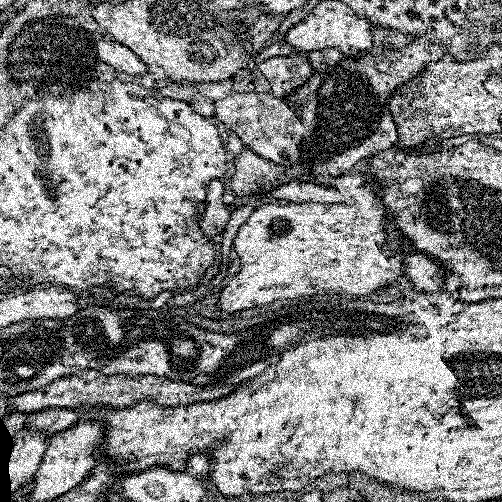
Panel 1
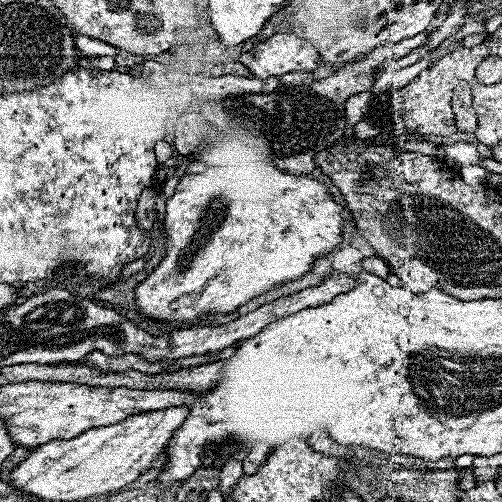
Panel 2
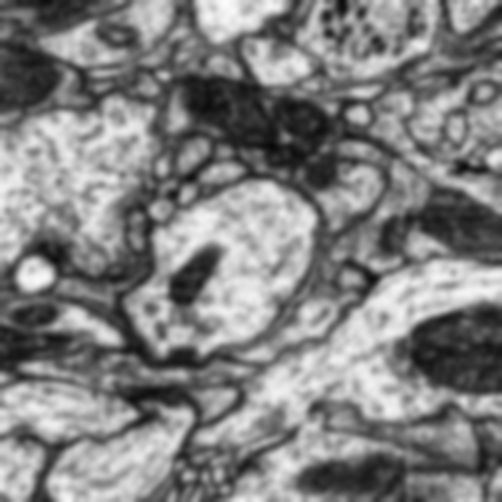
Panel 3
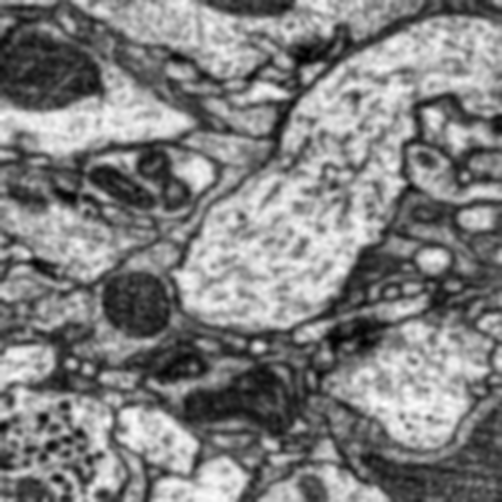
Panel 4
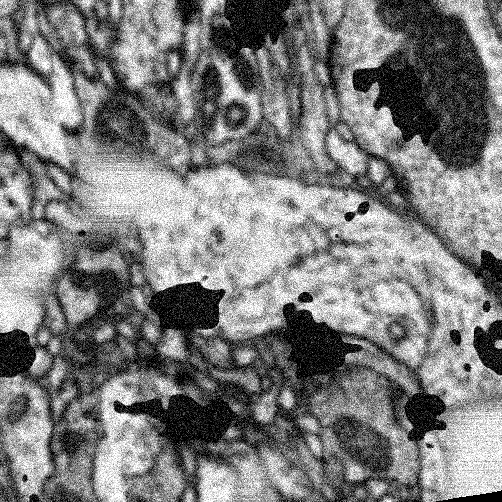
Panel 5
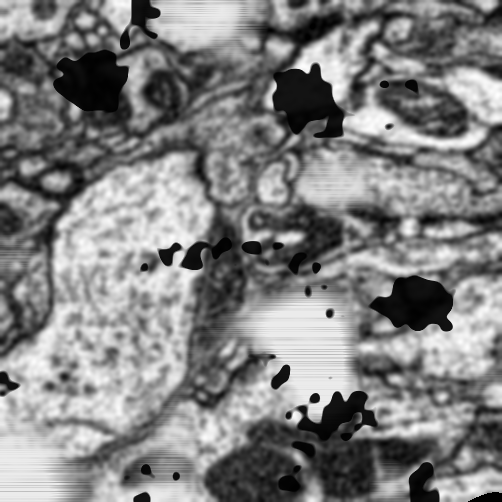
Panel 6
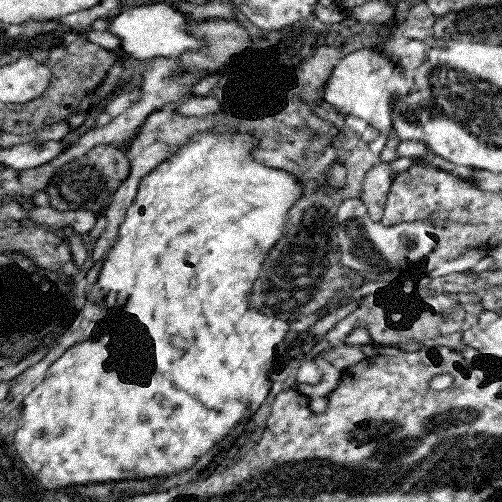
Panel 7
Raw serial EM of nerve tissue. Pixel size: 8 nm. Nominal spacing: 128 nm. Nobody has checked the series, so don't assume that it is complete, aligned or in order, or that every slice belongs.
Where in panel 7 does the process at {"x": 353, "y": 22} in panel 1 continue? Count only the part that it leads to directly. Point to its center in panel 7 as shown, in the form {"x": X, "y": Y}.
{"x": 266, "y": 1}

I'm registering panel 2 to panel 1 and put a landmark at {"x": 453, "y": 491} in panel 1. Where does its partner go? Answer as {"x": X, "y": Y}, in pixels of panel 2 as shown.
{"x": 407, "y": 460}

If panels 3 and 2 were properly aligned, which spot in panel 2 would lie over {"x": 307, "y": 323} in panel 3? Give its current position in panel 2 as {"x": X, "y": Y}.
{"x": 333, "y": 279}

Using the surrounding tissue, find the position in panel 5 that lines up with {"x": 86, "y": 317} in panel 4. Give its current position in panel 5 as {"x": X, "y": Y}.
{"x": 75, "y": 87}

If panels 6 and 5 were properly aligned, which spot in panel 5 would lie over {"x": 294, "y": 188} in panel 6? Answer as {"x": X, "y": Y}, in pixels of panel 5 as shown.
{"x": 175, "y": 84}

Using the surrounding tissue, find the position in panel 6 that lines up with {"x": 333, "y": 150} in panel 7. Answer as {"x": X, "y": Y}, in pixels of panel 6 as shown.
{"x": 233, "y": 156}

